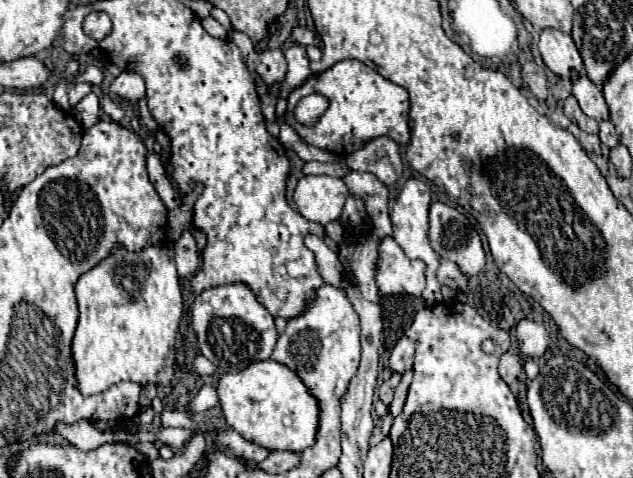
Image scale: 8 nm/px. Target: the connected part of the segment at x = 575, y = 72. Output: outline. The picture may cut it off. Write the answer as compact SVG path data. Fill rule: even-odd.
M545 29L539 37L539 51L543 63L559 77L567 77L569 81L575 81L585 73L583 59L571 35L565 35L557 29Z

